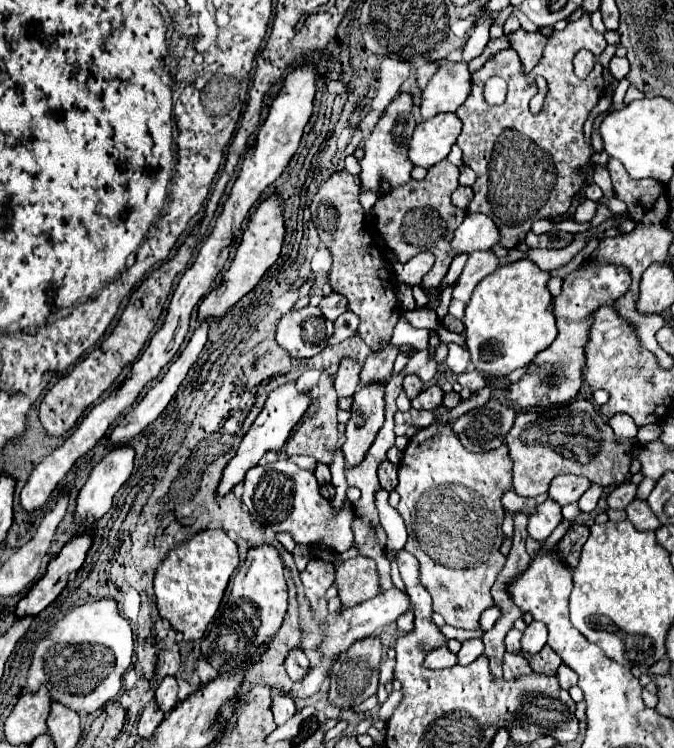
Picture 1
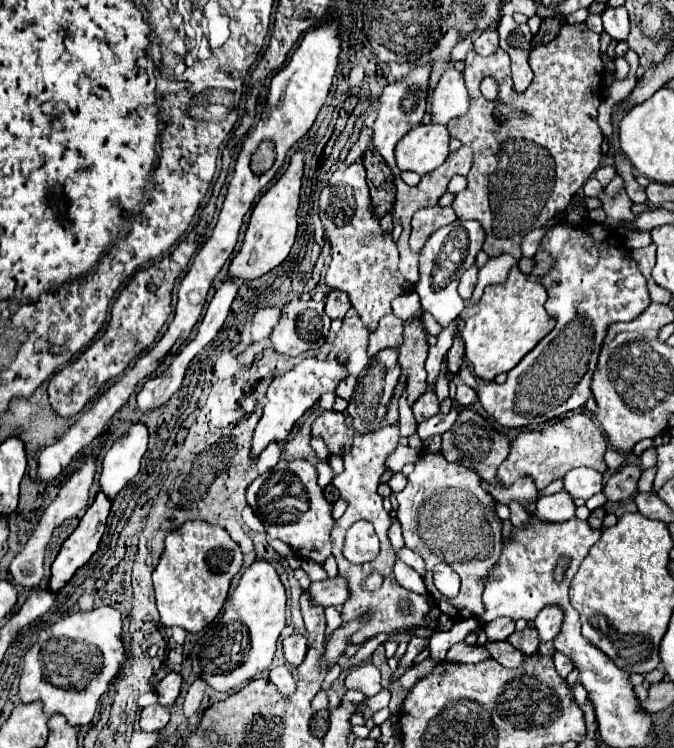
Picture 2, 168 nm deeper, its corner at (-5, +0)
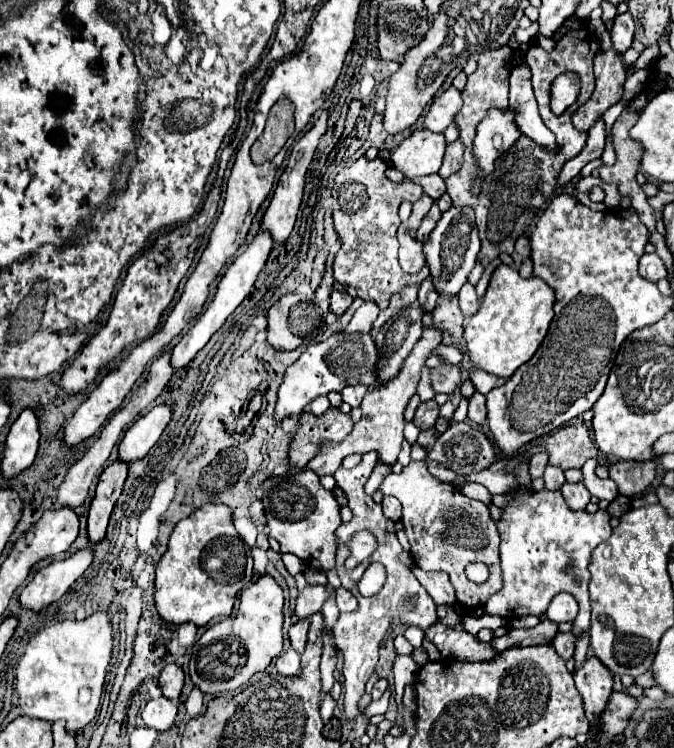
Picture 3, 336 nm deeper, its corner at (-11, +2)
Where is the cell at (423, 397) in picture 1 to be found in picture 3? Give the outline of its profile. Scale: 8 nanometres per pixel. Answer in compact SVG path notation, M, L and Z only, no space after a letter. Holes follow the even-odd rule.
M429 400L429 402L419 404L419 408L415 412L415 418L413 418L413 424L421 430L429 430L429 428L435 426L437 416L439 416L439 406L437 406L435 400Z

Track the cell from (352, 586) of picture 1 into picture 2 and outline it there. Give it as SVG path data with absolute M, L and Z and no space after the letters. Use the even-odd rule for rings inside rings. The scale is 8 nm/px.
M335 576L335 578L327 578L327 580L321 580L321 582L311 582L309 586L309 592L311 592L311 598L315 604L321 604L321 606L339 606L339 604L345 604L349 600L349 594L351 590L347 590L347 582L345 578L341 576Z

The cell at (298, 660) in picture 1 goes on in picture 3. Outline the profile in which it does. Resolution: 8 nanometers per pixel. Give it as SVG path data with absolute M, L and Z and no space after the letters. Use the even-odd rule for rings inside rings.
M303 618L303 620L299 620L297 624L293 624L293 626L289 628L291 646L293 646L299 654L303 654L303 648L305 648L305 644L307 644L307 630L309 630L309 618Z

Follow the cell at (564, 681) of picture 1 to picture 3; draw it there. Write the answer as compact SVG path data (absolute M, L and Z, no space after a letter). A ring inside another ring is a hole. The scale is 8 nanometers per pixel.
M557 632L553 638L553 646L563 660L569 660L575 650L575 634L573 632Z

